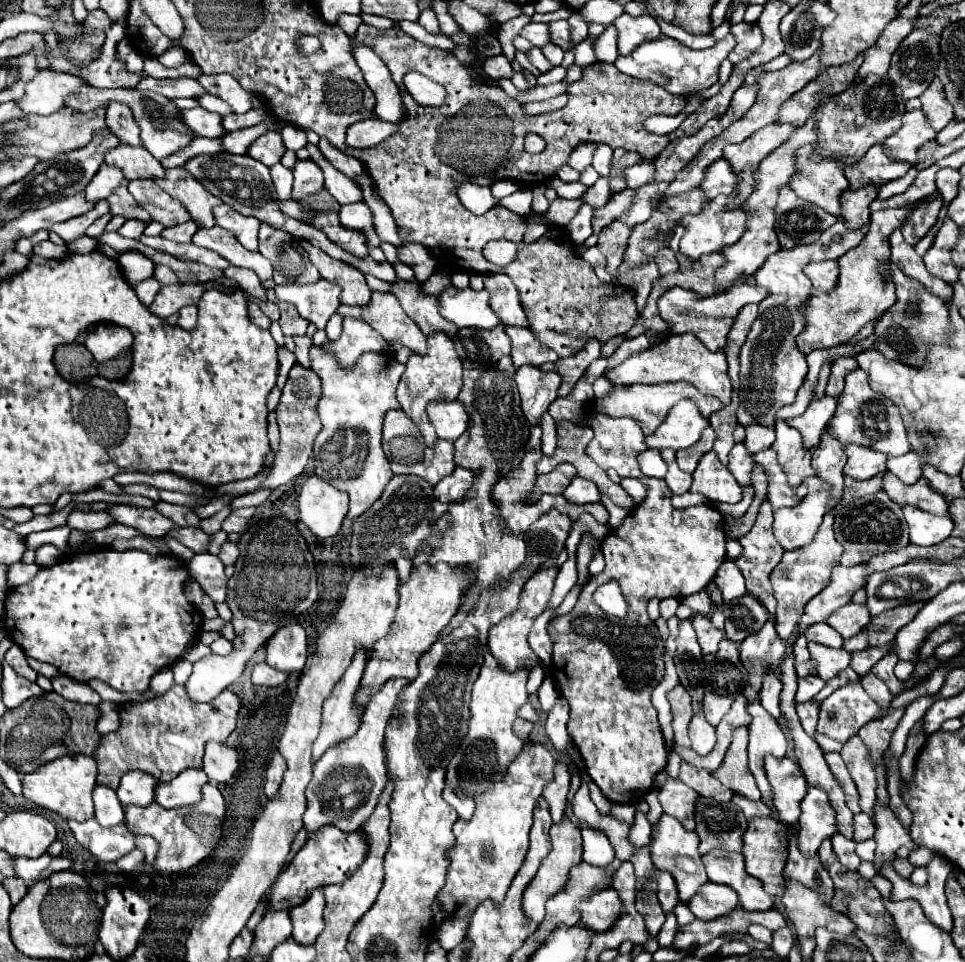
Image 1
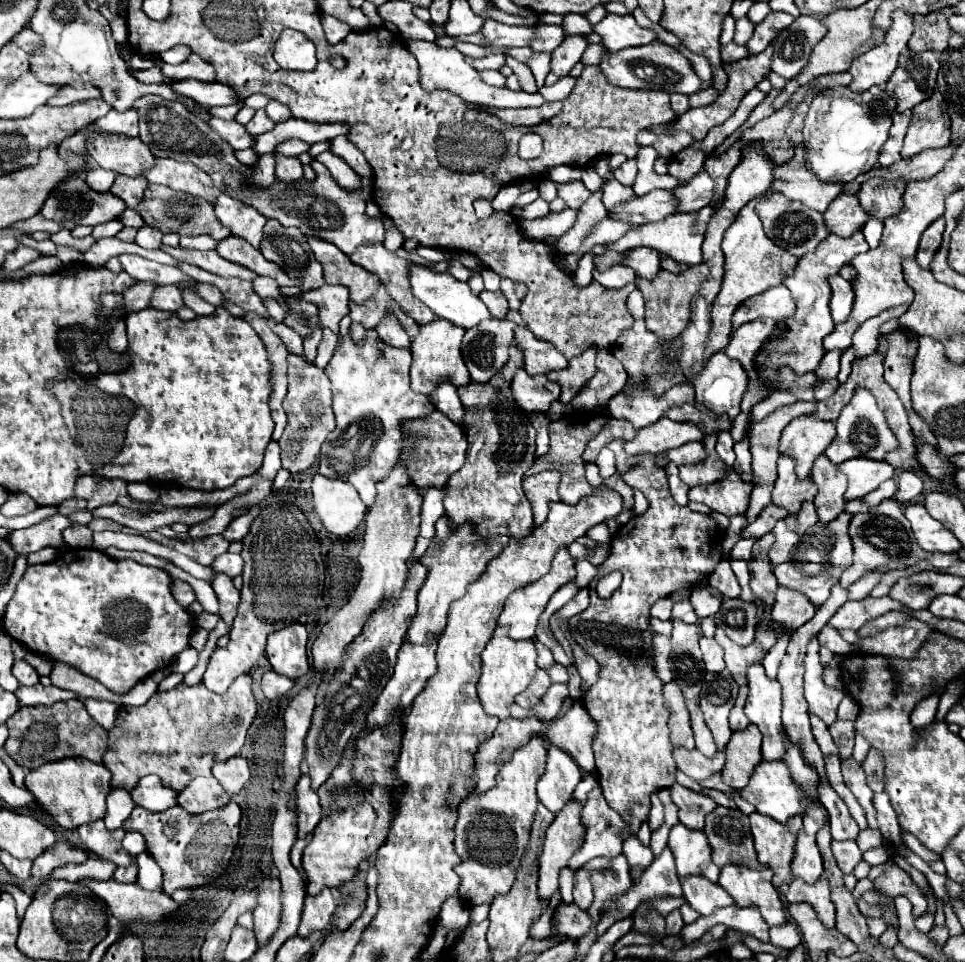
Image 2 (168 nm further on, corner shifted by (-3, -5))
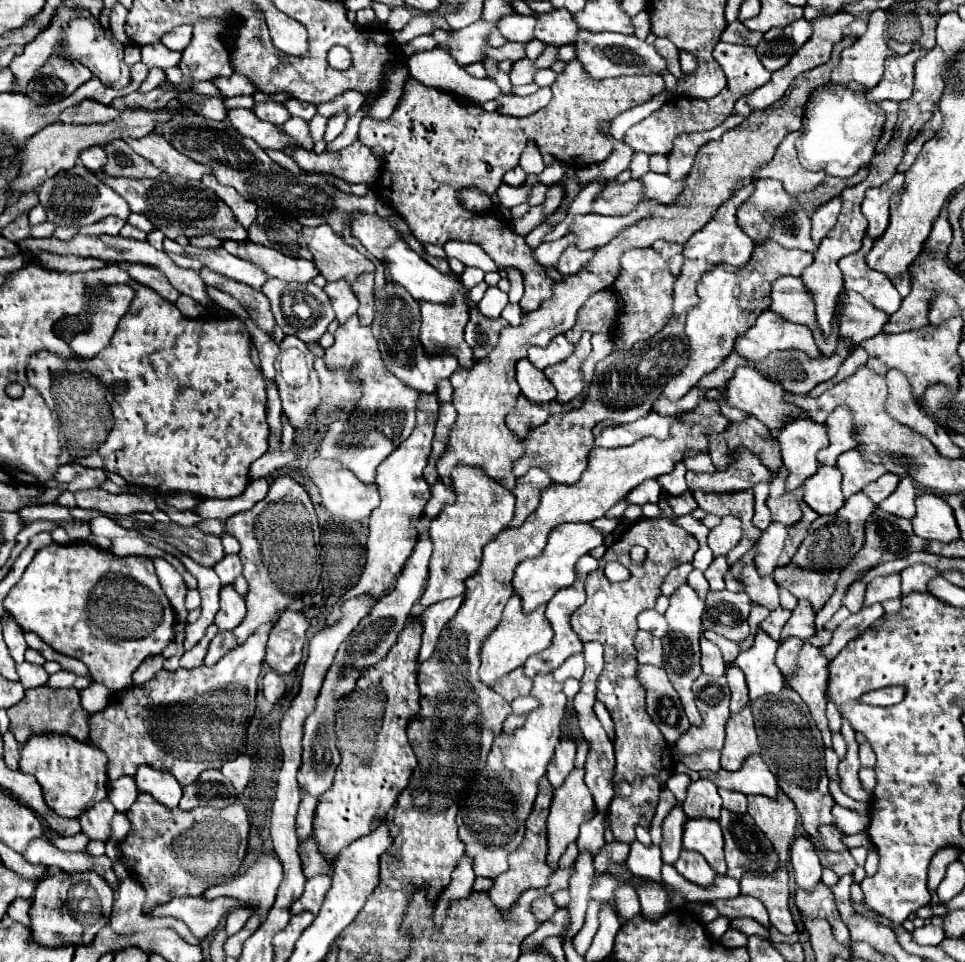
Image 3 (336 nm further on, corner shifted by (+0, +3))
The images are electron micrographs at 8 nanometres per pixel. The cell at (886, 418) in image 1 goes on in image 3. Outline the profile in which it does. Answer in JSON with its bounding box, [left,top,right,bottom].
[818,405,858,465]

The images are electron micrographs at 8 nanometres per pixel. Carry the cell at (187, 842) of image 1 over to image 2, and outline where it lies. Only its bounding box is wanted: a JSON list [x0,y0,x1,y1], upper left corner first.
[123,801,241,895]

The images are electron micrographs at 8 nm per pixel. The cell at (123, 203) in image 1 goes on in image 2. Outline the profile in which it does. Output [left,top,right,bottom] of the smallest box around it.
[111,175,149,209]

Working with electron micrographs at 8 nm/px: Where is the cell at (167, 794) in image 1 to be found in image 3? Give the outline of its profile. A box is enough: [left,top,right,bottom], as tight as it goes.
[180,769,236,809]

